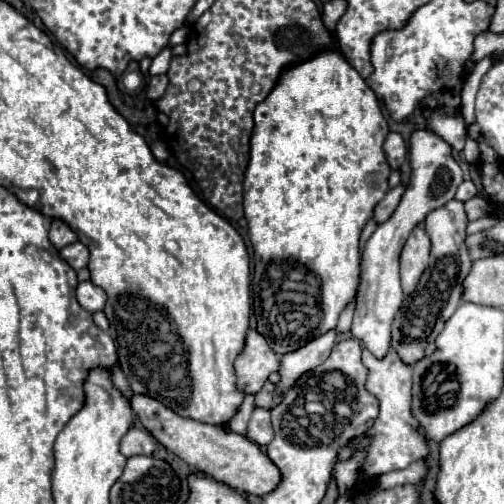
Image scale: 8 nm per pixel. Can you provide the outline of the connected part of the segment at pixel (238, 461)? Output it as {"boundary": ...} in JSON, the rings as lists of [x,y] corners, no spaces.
{"boundary":[[[133,395],[131,397],[131,409],[143,423],[143,427],[169,451],[173,451],[177,457],[181,457],[189,467],[223,481],[225,485],[251,495],[267,495],[277,489],[281,481],[279,467],[259,449],[257,443],[247,439],[239,433],[229,433],[215,425],[205,425],[195,419],[185,419],[177,415],[175,411],[167,409],[161,401],[155,401],[147,395]]]}

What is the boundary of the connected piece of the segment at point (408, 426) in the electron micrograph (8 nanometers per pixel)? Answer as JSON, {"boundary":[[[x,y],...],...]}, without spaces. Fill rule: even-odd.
{"boundary":[[[363,349],[363,365],[369,369],[367,389],[379,399],[379,417],[373,427],[367,431],[373,435],[373,443],[367,449],[367,461],[363,465],[363,475],[369,479],[379,477],[381,473],[405,469],[411,461],[421,459],[427,455],[427,443],[419,433],[417,419],[411,413],[411,373],[413,367],[403,363],[395,349],[389,349],[387,357],[377,359],[371,351]]]}

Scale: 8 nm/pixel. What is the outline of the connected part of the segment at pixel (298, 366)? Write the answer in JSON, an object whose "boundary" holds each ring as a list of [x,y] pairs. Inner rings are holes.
{"boundary":[[[331,329],[331,333],[323,333],[323,337],[315,337],[315,341],[309,341],[307,345],[303,345],[303,349],[285,353],[281,357],[281,367],[279,367],[281,381],[277,383],[277,389],[285,393],[299,375],[323,363],[329,357],[335,343],[337,343],[337,331]]]}

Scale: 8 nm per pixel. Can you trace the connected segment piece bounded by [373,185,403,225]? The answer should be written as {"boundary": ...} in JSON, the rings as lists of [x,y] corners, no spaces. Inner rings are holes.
{"boundary":[[[395,187],[391,189],[375,207],[375,213],[373,213],[373,219],[377,221],[377,225],[381,225],[383,221],[387,221],[387,217],[391,217],[391,213],[395,211],[395,207],[399,205],[399,199],[403,195],[403,187]]]}

